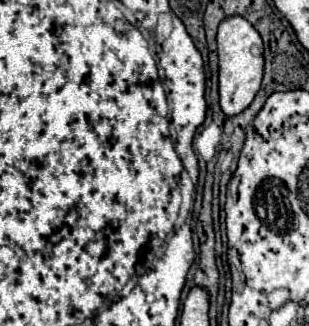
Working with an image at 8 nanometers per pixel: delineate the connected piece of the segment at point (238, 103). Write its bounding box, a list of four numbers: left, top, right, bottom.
[217,16,264,116]

